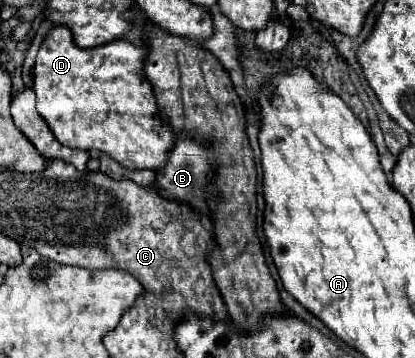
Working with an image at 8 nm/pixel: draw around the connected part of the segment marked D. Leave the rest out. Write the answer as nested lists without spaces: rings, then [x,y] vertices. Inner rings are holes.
[[[54,27],[40,45],[34,65],[36,109],[56,135],[56,139],[70,149],[96,149],[110,155],[118,165],[130,171],[150,169],[160,171],[168,159],[168,143],[158,139],[158,117],[154,107],[154,93],[146,79],[142,79],[142,61],[146,47],[136,47],[130,41],[116,39],[94,49],[80,49],[70,41],[66,27]]]

